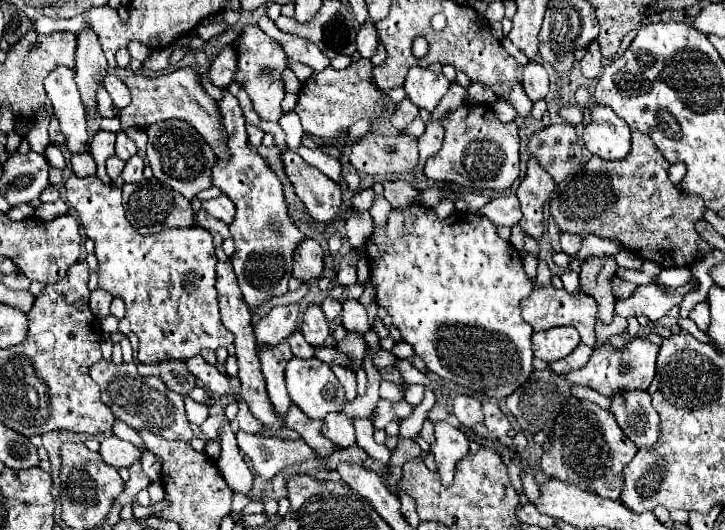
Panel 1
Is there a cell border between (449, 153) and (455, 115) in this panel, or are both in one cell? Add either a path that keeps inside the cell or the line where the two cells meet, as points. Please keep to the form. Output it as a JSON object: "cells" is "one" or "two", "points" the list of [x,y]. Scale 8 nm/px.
{"cells":"one","points":[[450,134]]}

